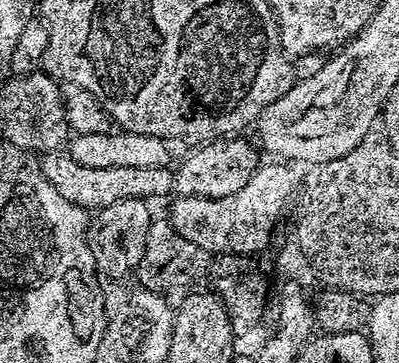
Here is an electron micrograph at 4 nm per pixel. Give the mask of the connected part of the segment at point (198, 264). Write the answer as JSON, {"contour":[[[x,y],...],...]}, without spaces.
{"contour":[[[168,220],[151,221],[146,233],[144,256],[140,256],[138,265],[138,279],[148,292],[163,298],[171,308],[177,308],[186,301],[189,294],[195,293],[197,286],[194,285],[205,274],[207,277],[211,266],[211,255],[204,248],[192,244],[192,240],[184,240],[184,236],[180,236],[180,232],[176,232]]]}

